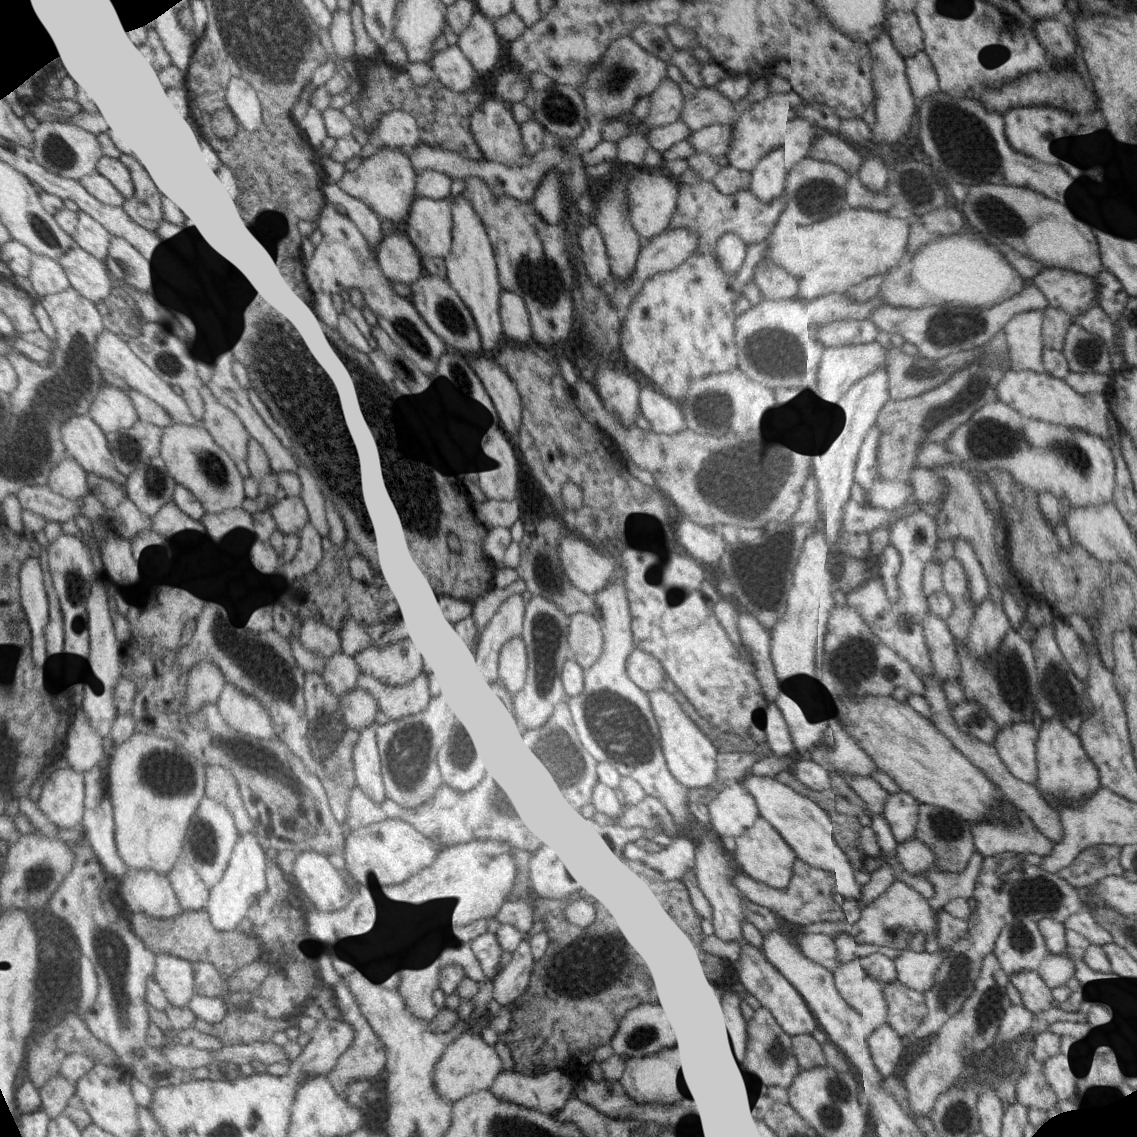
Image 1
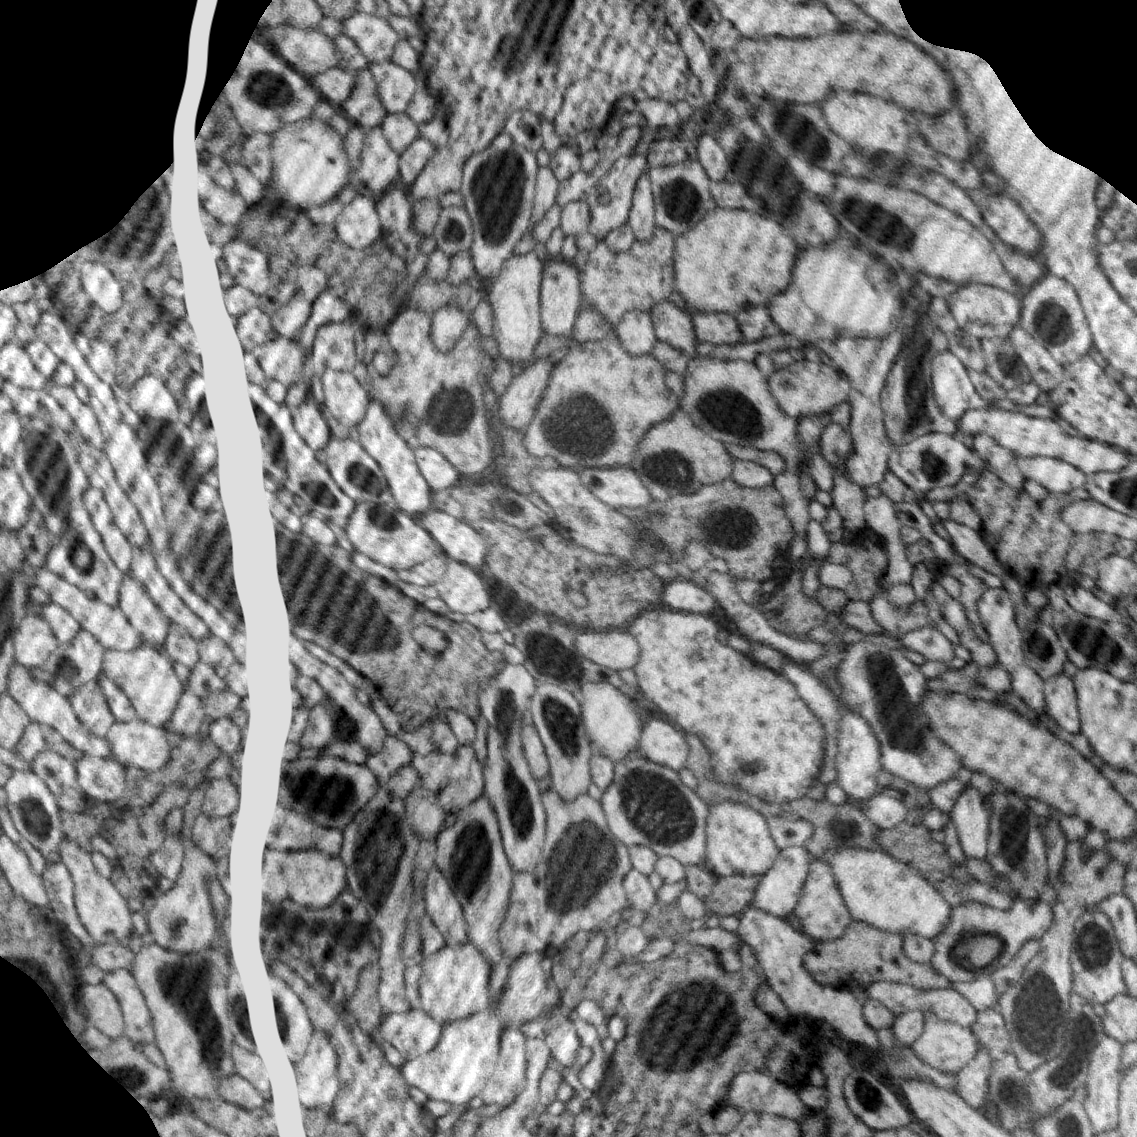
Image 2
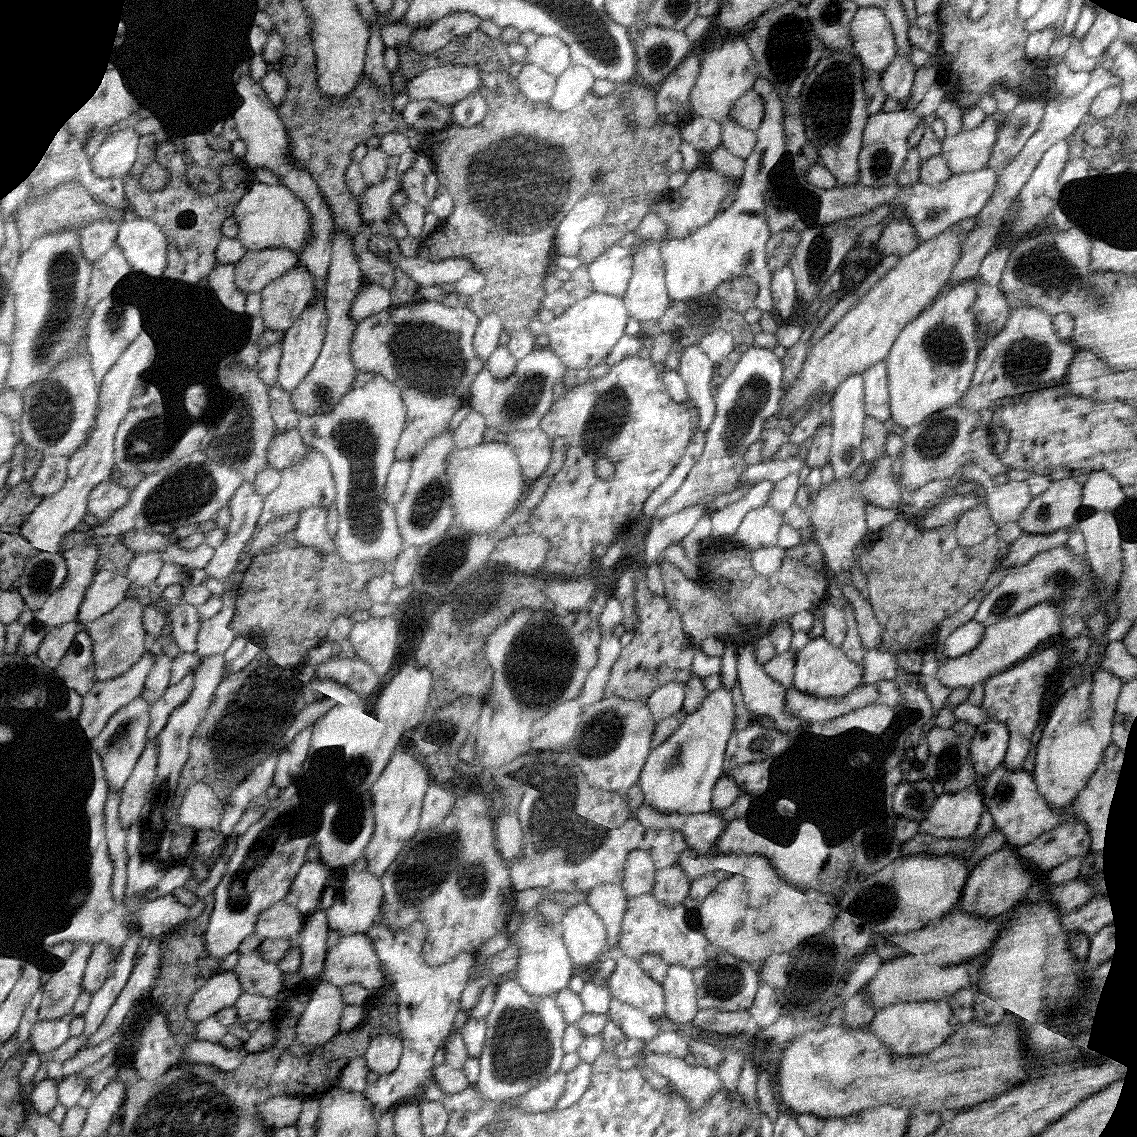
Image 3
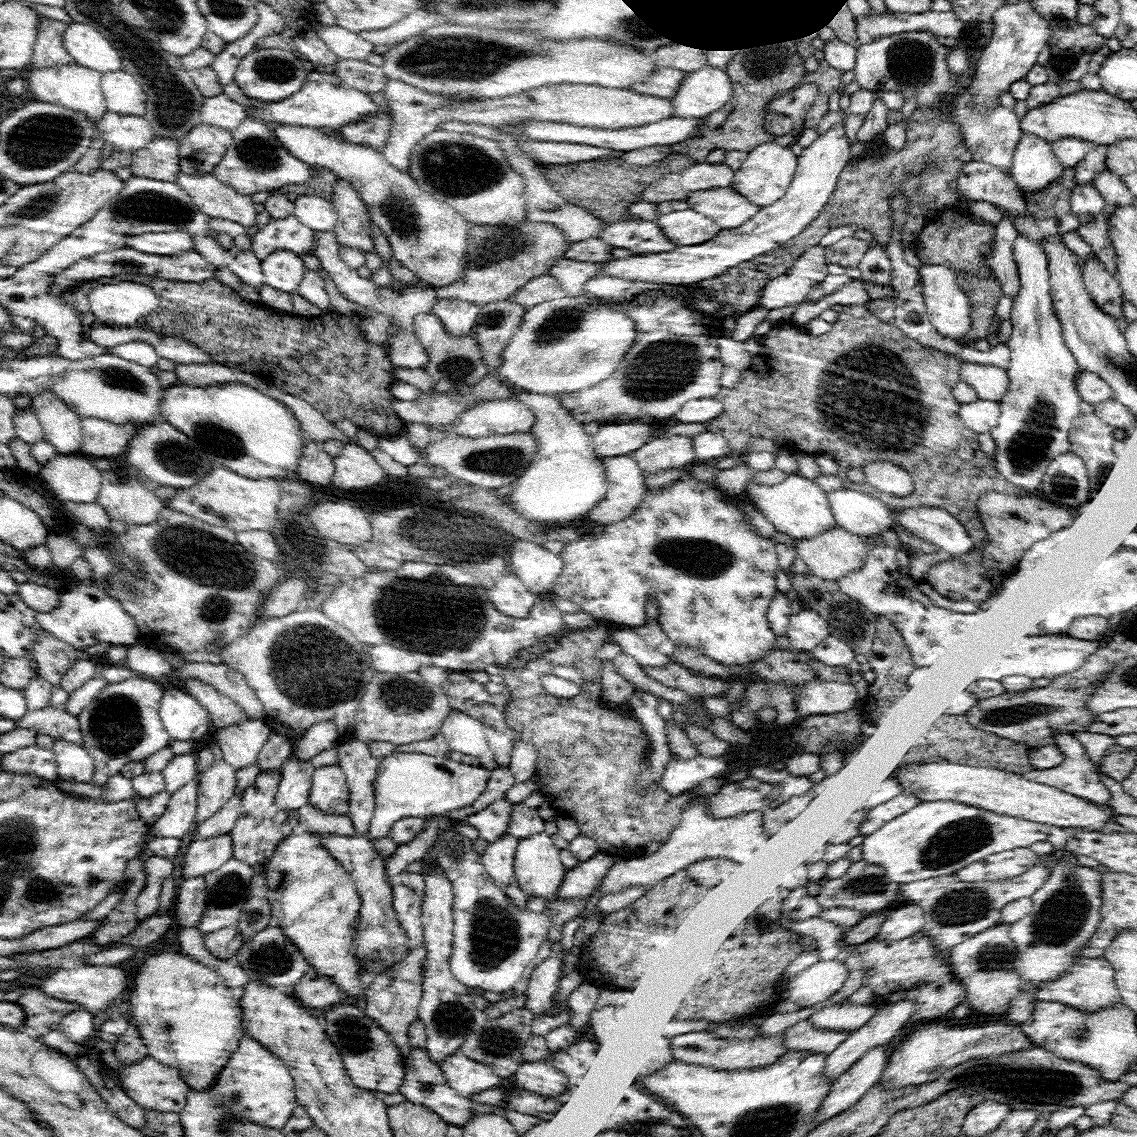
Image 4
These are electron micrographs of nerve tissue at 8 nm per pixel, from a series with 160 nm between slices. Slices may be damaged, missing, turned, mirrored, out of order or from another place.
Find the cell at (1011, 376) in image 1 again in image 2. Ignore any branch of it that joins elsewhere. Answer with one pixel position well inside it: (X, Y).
(1018, 433)

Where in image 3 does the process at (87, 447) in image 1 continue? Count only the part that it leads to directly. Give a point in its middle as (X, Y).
(56, 516)

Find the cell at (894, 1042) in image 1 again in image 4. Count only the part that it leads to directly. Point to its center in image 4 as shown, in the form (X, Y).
(932, 633)

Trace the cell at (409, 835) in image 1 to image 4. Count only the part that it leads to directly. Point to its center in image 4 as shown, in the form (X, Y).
(688, 227)

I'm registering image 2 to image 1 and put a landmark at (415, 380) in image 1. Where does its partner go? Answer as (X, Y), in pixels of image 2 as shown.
(348, 538)

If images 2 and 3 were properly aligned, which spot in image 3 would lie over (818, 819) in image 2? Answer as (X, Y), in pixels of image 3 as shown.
(658, 350)

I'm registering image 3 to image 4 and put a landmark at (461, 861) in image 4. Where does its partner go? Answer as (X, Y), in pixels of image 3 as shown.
(778, 743)

